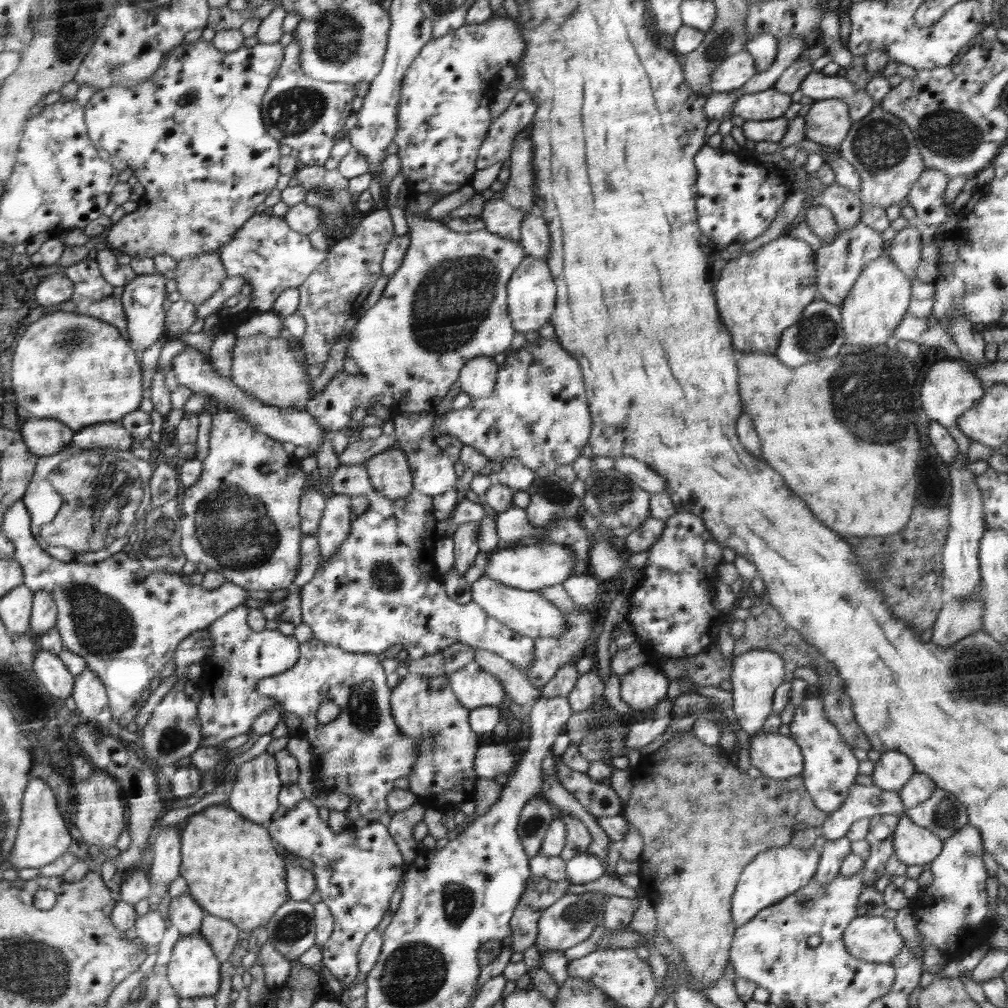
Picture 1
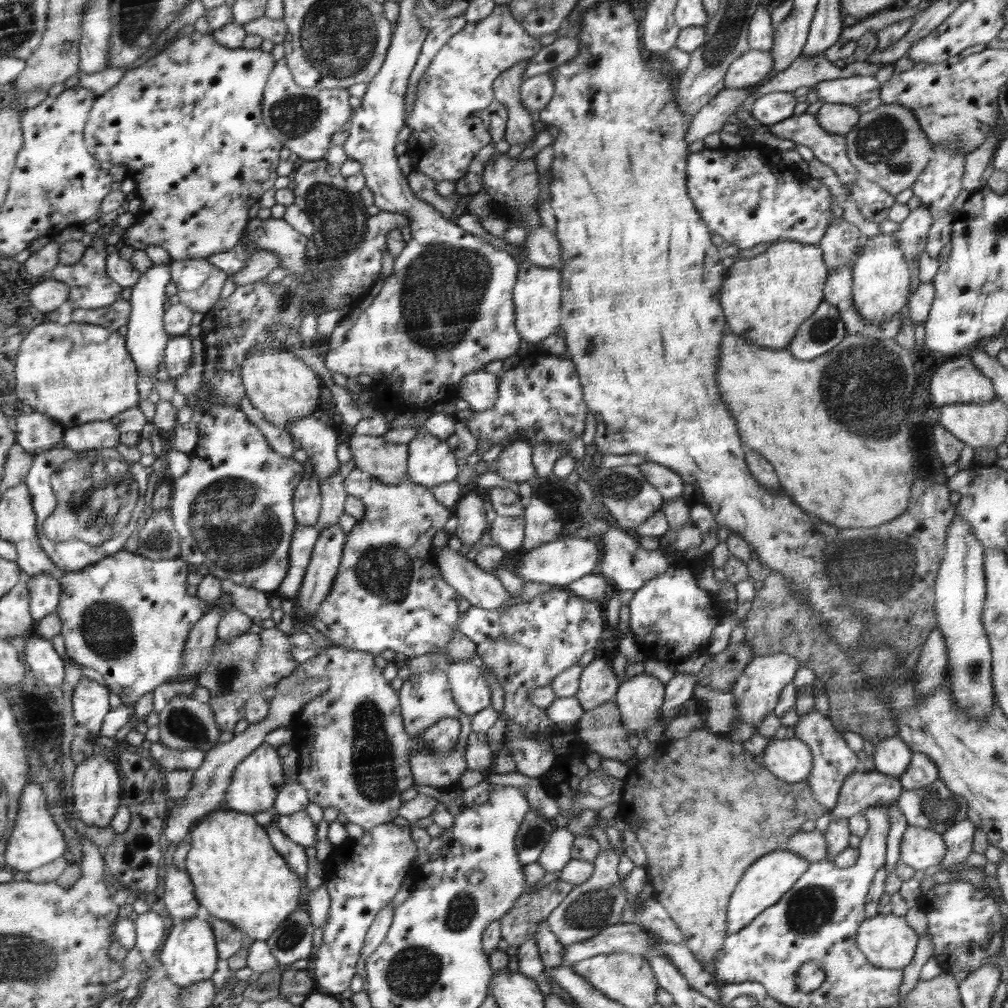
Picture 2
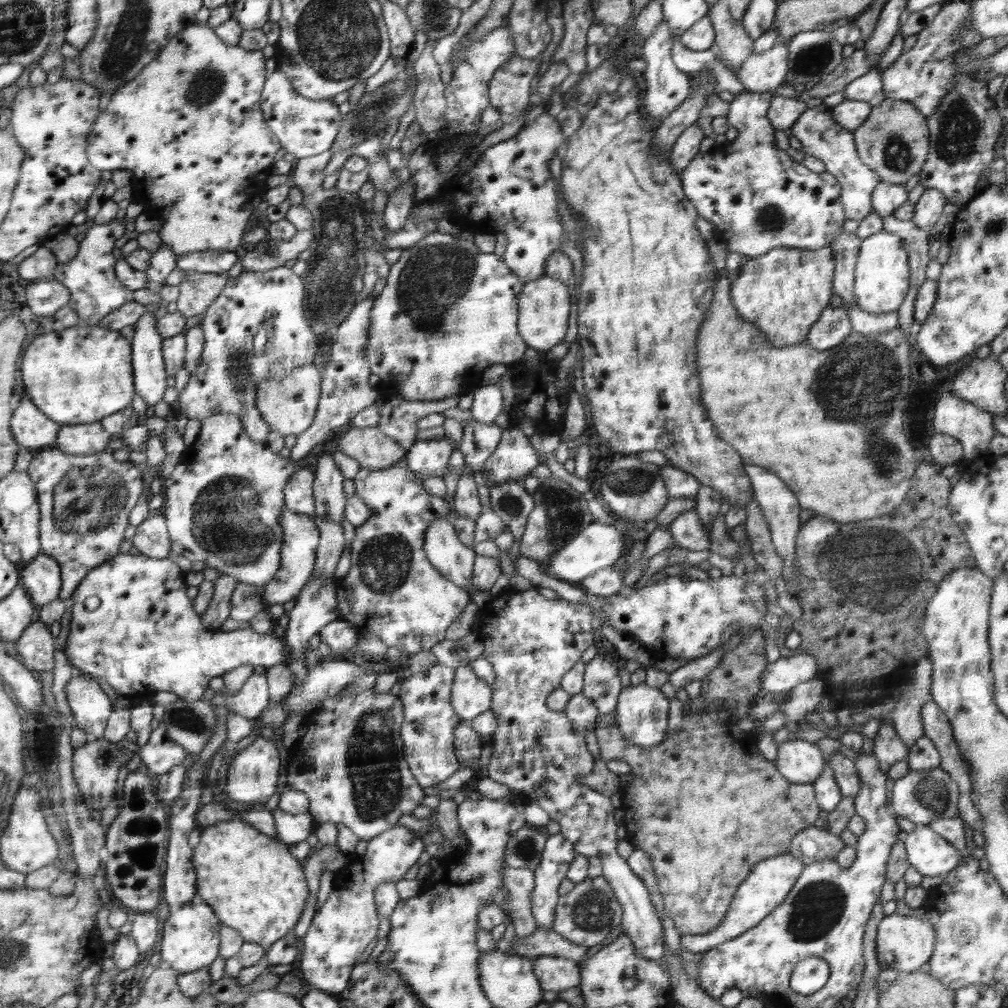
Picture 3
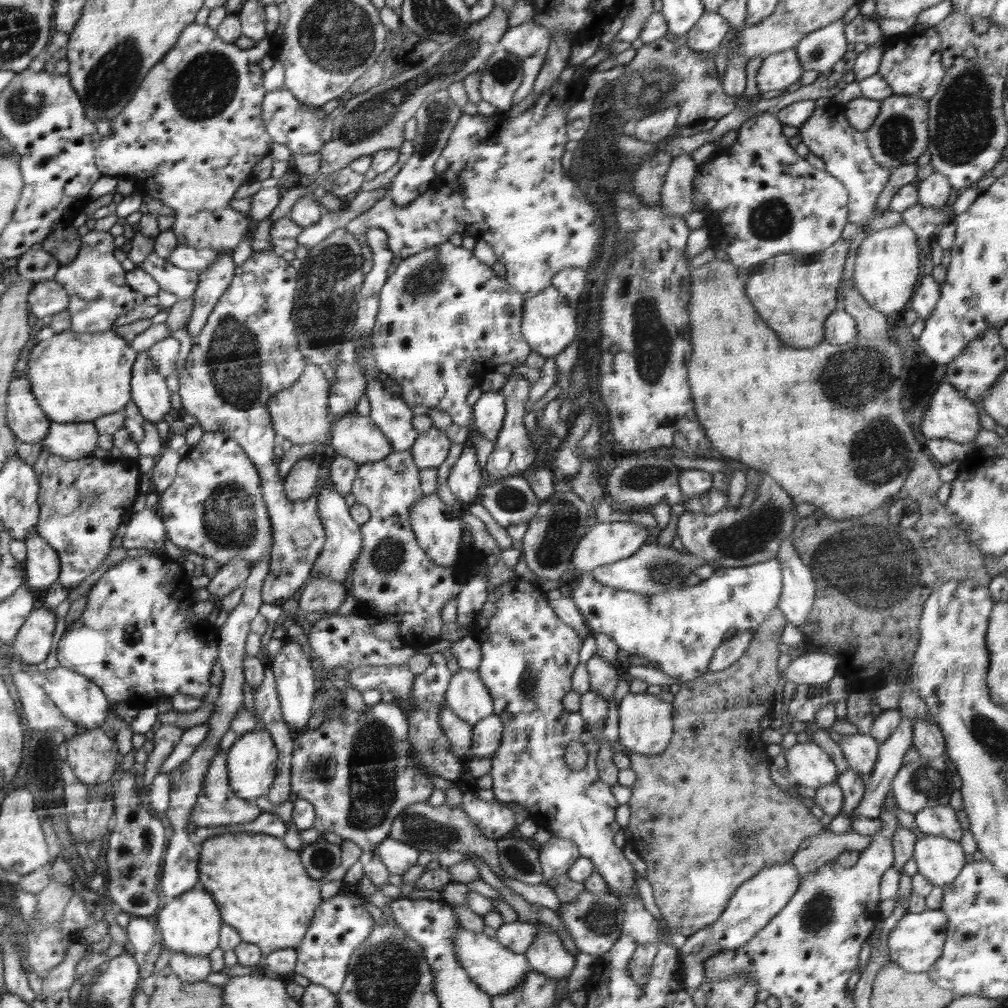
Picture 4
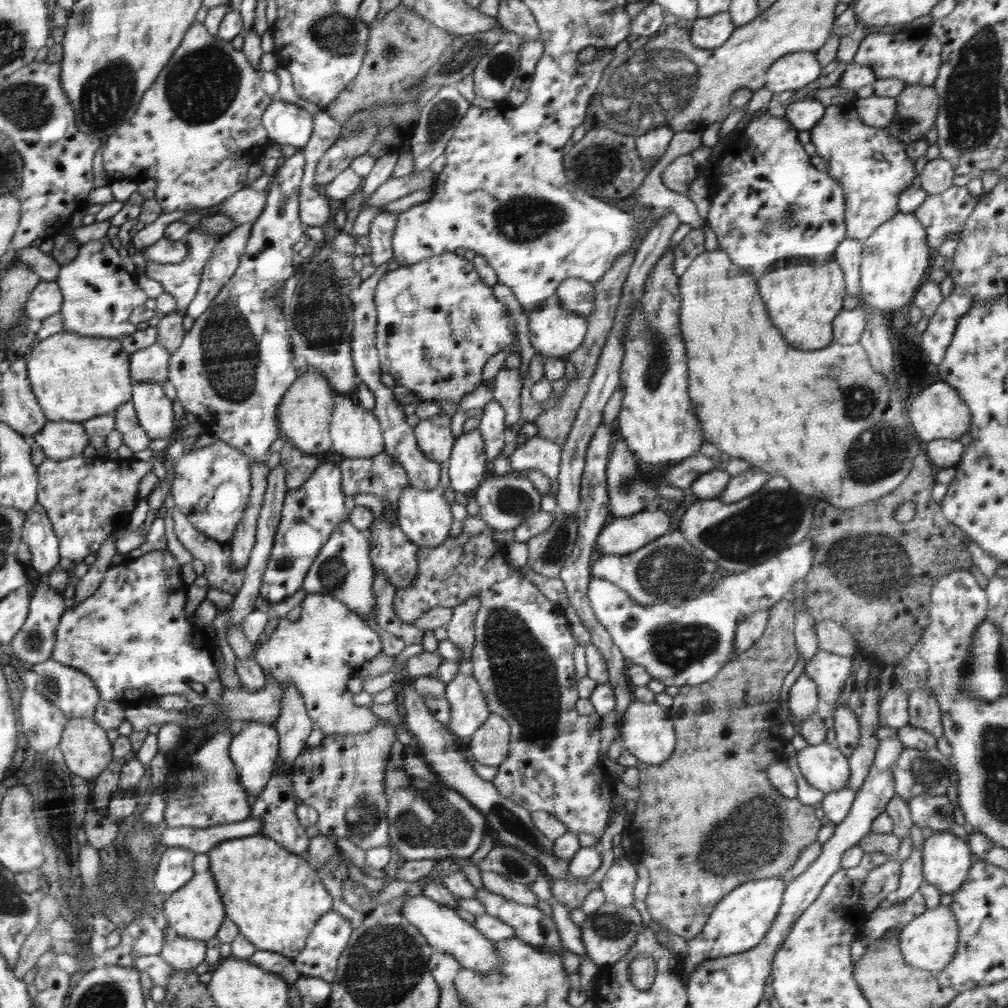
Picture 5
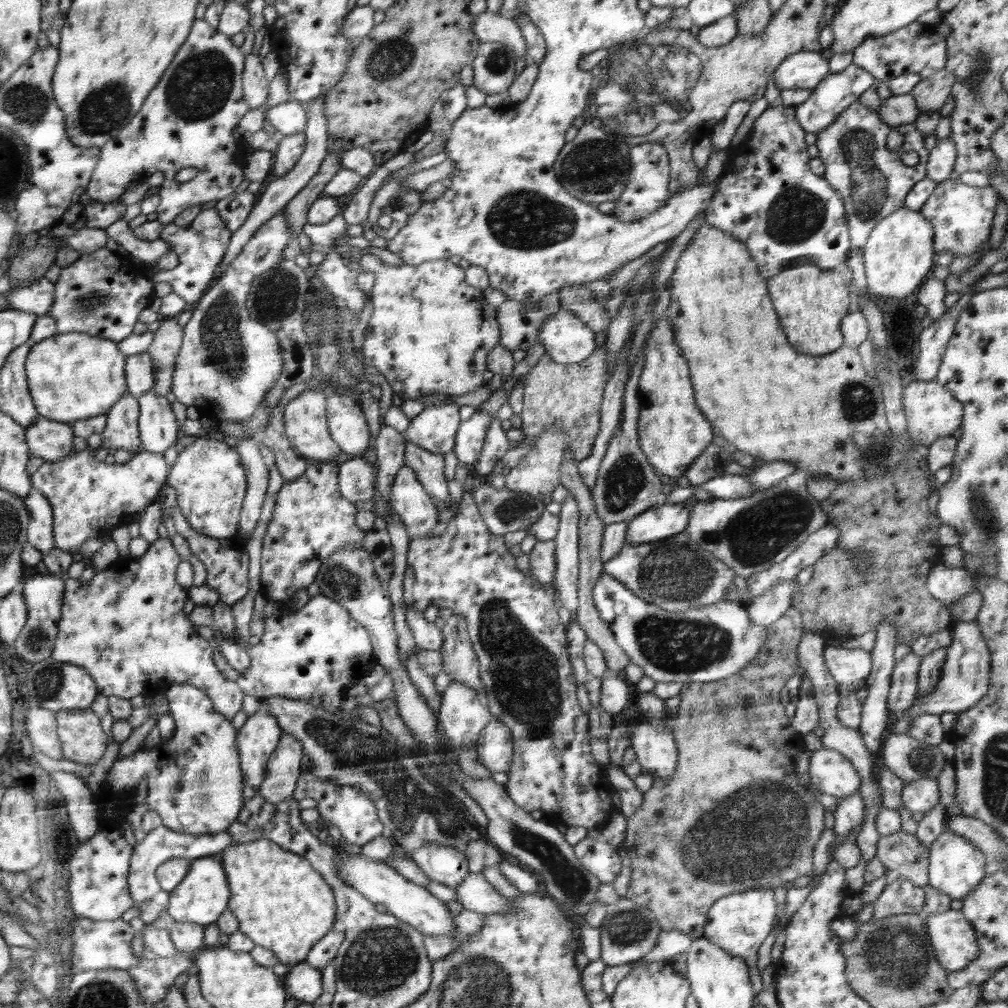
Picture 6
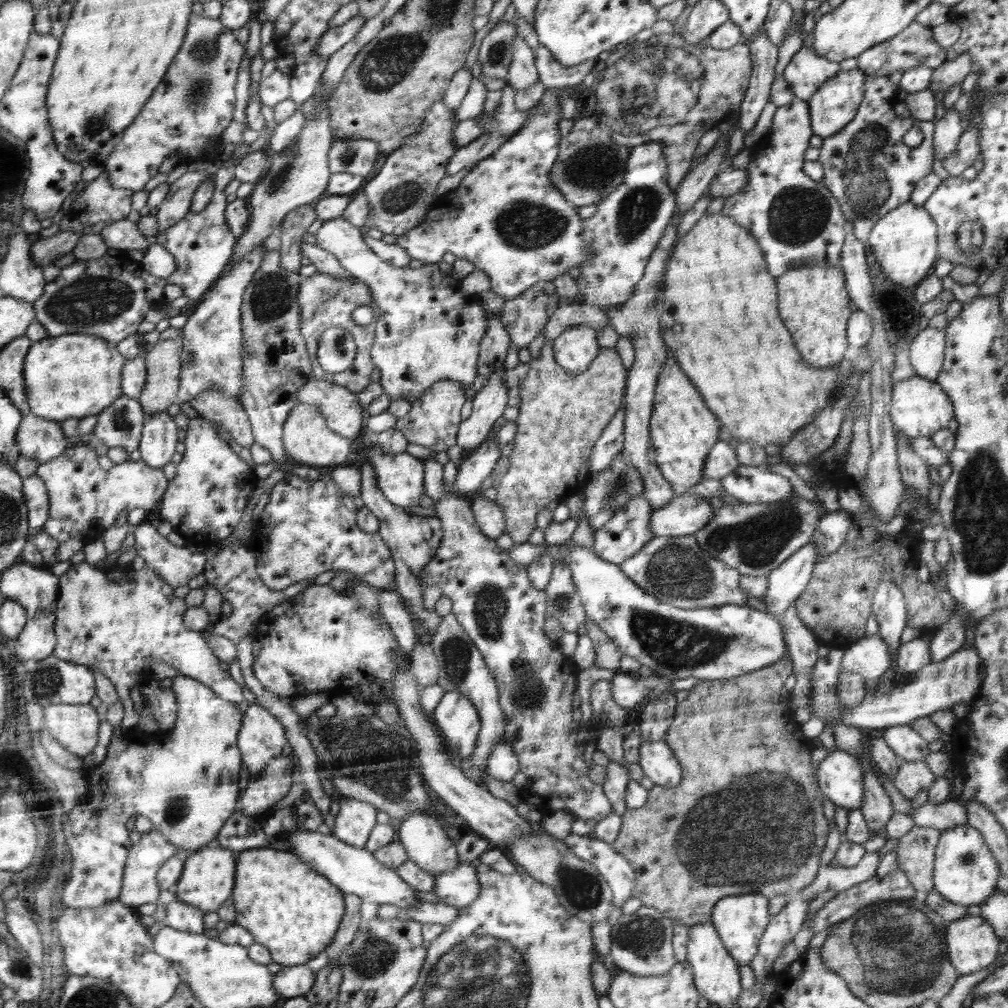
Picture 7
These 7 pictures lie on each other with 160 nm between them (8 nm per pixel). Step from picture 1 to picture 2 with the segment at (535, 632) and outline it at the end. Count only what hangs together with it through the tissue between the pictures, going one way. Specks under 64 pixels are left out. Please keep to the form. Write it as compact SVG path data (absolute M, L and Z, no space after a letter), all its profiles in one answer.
M443 547L435 554L443 579L472 607L486 610L507 606L512 596L494 573L485 571L478 564L462 557L458 550Z

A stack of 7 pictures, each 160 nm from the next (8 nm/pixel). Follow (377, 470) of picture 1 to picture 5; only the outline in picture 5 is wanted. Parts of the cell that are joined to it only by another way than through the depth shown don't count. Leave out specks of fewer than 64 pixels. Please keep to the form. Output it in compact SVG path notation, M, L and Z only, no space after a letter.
M336 396L330 436L336 452L346 459L369 458L386 450L382 426L372 411L366 411L351 399Z

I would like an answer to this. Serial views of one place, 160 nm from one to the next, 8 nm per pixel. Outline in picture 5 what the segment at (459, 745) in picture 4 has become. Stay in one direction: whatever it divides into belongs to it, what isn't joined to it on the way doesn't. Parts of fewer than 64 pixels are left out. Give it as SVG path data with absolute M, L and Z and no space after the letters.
M436 677L412 678L412 682L434 717L447 726L451 716L449 702L444 695L444 684Z

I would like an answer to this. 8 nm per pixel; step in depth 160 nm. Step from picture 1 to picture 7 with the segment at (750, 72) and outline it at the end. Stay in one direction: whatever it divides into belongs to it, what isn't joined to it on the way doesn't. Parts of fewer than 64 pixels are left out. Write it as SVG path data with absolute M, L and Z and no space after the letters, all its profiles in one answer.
M809 43L792 58L784 70L785 81L796 97L807 101L820 86L841 71L839 62L815 54Z

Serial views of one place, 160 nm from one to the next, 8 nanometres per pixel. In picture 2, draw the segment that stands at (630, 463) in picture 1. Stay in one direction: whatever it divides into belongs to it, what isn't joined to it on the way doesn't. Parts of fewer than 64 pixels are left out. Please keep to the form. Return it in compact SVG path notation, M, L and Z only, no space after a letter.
M648 460L644 464L640 464L638 469L644 475L646 482L660 491L664 501L678 499L683 495L682 477L674 471Z

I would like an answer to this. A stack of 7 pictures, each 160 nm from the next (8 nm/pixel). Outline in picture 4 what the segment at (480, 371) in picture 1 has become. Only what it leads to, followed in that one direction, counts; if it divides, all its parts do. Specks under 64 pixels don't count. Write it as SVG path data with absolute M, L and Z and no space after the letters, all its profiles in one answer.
M499 391L483 392L472 410L478 433L485 439L495 441L503 429L504 414L507 414L504 396Z

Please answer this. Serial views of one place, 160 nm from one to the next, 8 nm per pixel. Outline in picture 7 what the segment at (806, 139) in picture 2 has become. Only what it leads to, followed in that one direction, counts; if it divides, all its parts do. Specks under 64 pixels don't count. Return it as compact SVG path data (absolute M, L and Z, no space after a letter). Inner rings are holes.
M866 74L864 96L855 117L838 133L823 139L819 159L817 160L823 166L822 181L825 188L840 203L842 214L846 217L854 236L862 241L869 238L877 220L880 220L897 206L910 201L916 182L928 173L933 172L932 164L934 164L935 157L933 155L933 132L935 131L935 123L933 121L919 121L913 117L897 117L892 109L893 104L902 102L894 96L897 89L900 89L899 85L892 83L888 76ZM914 126L918 126L922 130L924 137L920 145L908 147L902 142L902 138Z

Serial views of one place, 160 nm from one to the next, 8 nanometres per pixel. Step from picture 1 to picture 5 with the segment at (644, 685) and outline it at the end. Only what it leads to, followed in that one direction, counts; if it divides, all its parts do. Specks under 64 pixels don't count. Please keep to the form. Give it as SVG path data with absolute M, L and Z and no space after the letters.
M632 701L623 714L621 724L622 748L626 749L639 761L659 765L671 756L675 749L676 733L668 708L654 702Z

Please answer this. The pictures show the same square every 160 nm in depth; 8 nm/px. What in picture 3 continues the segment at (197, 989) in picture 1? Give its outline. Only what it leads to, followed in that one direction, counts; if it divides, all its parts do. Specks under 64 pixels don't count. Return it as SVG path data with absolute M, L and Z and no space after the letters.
M190 902L177 907L170 907L164 923L160 955L164 962L169 962L176 974L188 974L193 970L210 966L219 956L219 943L222 941L222 924L211 904Z

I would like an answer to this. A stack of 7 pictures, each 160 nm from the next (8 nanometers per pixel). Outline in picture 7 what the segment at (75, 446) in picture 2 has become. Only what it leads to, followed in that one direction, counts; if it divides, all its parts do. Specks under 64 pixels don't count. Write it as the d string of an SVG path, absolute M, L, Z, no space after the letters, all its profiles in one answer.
M23 415L19 426L19 454L24 458L36 460L38 464L55 461L66 448L66 438L63 430L56 421L39 418L38 415Z

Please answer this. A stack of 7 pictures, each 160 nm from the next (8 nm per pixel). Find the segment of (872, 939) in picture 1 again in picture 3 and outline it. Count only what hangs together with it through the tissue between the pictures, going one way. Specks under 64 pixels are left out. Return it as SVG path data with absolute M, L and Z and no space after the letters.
M892 914L885 916L878 925L876 934L876 958L878 966L884 973L888 971L901 971L902 974L919 970L922 964L929 962L936 946L936 933L928 916L900 916Z

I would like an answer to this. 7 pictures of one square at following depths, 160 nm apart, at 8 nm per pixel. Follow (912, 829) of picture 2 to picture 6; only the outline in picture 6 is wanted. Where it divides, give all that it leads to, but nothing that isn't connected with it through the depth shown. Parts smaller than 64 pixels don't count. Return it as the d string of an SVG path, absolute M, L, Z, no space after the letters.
M944 830L929 848L928 885L940 889L950 899L962 900L987 876L985 868L988 860L968 839Z

